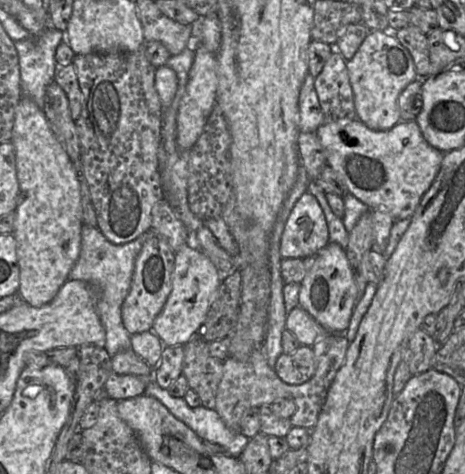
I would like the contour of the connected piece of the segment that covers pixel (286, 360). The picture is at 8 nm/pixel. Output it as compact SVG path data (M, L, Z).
M300 345L293 353L282 353L273 370L287 384L300 385L305 383L316 370L316 360L312 347Z

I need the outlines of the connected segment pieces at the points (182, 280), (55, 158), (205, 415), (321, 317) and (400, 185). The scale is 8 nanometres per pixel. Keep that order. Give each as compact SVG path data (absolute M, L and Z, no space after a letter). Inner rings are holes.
M185 246L175 252L172 289L152 326L152 331L164 346L184 346L191 338L198 336L222 279L222 274L200 248Z
M22 95L14 115L11 142L15 148L19 183L18 203L13 227L19 262L19 290L22 300L33 307L49 303L68 280L81 250L82 206L76 170L63 145L54 135L43 109Z
M154 380L146 386L145 395L158 399L180 421L186 424L202 441L222 446L229 455L239 458L249 438L229 429L215 410L202 405L191 408L183 398L170 395Z
M329 242L316 254L314 264L300 283L298 305L329 333L345 334L357 303L357 294L357 284L347 259L346 249L337 243Z
M361 120L324 122L317 130L326 154L327 165L334 169L349 193L370 210L388 213L396 220L412 216L421 198L437 176L444 153L431 146L415 120L400 120L389 130L373 130Z

